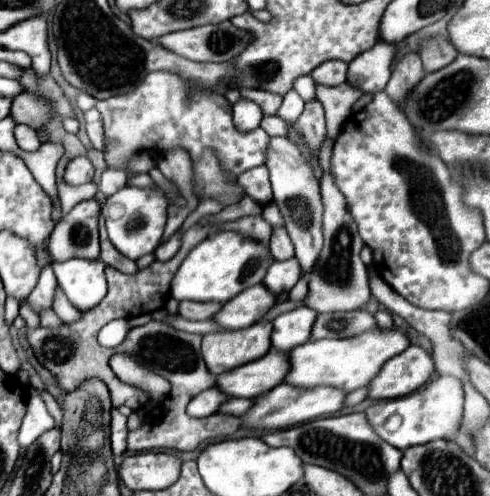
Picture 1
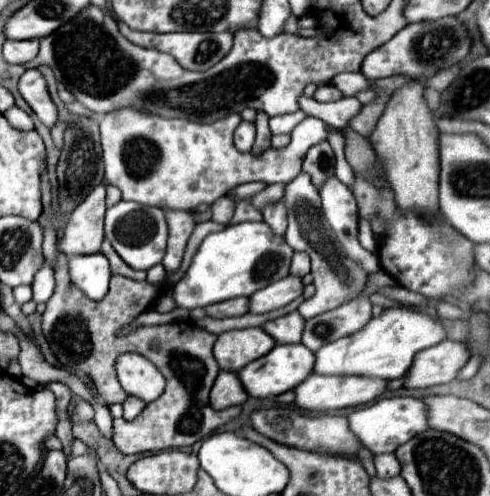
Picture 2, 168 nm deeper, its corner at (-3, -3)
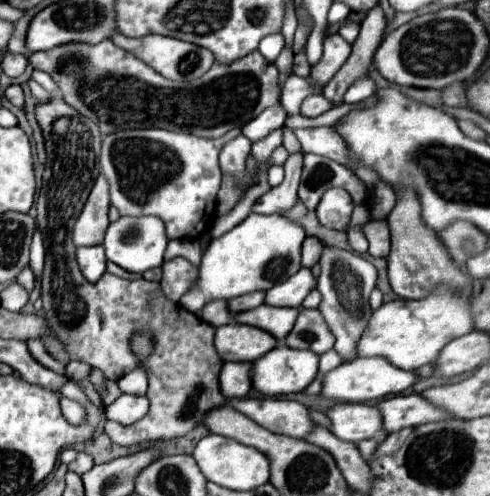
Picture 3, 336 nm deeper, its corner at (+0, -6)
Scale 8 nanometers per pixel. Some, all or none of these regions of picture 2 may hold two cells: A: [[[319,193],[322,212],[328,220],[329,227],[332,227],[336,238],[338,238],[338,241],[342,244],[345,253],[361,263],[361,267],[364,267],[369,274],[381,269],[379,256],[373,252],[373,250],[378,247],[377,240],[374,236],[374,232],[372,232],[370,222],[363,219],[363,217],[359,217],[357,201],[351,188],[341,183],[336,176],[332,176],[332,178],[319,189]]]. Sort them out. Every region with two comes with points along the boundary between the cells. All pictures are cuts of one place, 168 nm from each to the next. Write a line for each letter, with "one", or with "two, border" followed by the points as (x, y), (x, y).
A: two, border (359, 217), (357, 219), (357, 239), (365, 248), (372, 252)

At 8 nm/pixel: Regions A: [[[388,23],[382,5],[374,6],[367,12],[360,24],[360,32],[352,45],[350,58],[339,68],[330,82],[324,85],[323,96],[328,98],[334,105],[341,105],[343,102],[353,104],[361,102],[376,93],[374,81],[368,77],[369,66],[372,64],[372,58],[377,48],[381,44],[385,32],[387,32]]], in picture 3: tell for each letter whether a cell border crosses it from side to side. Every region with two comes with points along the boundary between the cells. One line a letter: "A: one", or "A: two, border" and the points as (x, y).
A: two, border (367, 77), (357, 79), (344, 92), (344, 101)

